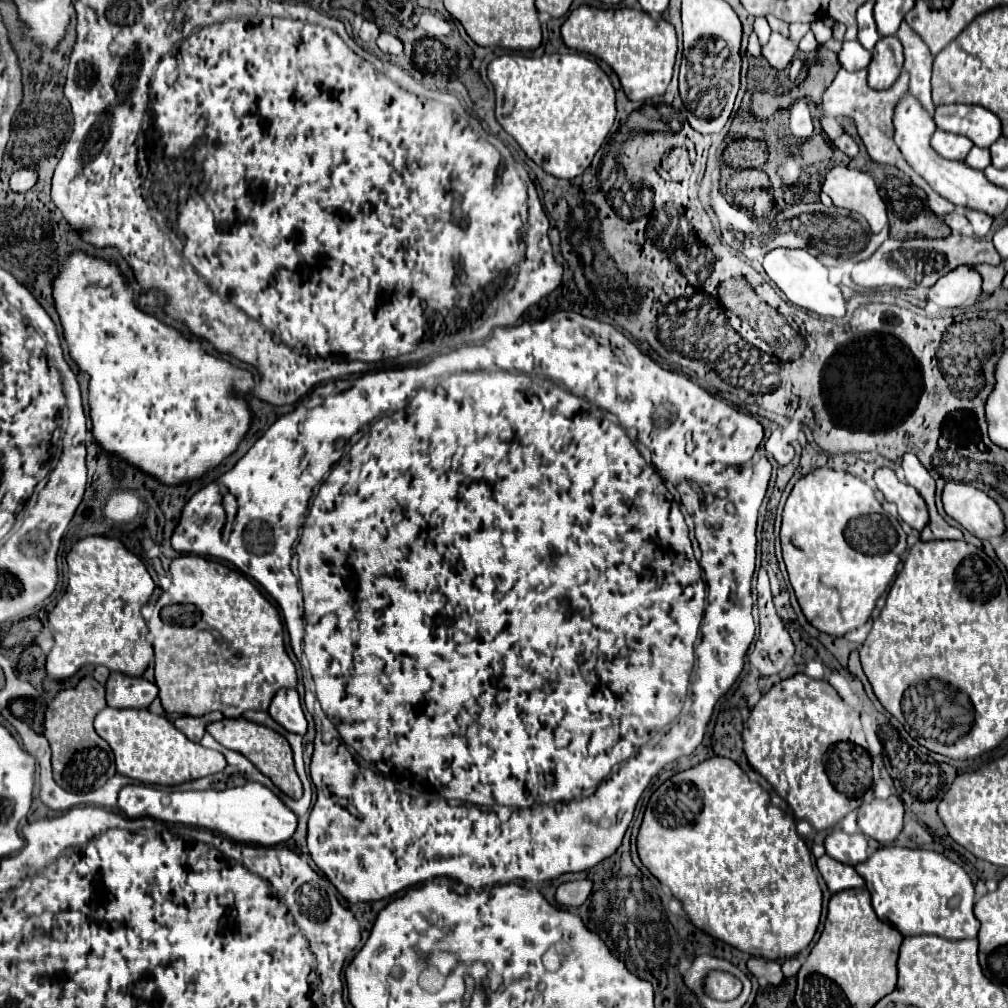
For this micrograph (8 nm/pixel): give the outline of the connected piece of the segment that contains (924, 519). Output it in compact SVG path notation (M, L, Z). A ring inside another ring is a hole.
M887 466L875 472L875 484L883 492L887 502L897 504L903 522L907 522L915 530L923 530L923 526L929 522L929 514L925 500L913 486L899 482L895 472Z

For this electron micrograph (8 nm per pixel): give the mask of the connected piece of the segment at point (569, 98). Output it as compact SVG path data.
M505 54L489 64L487 76L495 88L497 122L517 140L523 152L555 178L575 178L583 174L615 120L615 88L599 64L579 54L543 54L541 58Z

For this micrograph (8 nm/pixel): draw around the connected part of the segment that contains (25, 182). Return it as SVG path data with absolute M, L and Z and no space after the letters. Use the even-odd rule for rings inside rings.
M27 166L27 168L21 168L17 170L11 180L9 180L9 188L13 192L27 192L29 188L33 188L33 184L37 182L37 172L33 166Z

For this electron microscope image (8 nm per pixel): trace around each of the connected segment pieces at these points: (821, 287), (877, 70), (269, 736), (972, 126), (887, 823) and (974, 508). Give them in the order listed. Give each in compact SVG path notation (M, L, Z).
M775 248L765 256L763 268L767 276L783 290L789 302L811 310L819 316L831 316L831 318L843 318L845 316L845 300L839 290L839 286L831 284L827 274L829 270L809 252L805 250L791 250L791 248Z
M897 36L881 38L873 50L869 64L869 86L873 90L889 90L903 70L903 46Z
M223 718L221 722L209 722L207 732L219 744L223 744L225 748L237 750L245 758L249 758L267 778L271 778L271 782L281 792L285 792L291 798L301 798L303 796L303 786L301 786L301 780L299 780L299 776L295 772L295 766L293 766L291 746L281 734L277 734L275 730L271 730L271 728L263 726L263 724L255 724L251 720L245 720L245 718Z
M937 106L935 124L945 132L967 136L979 148L989 148L1001 136L999 116L983 106Z
M897 796L887 800L875 798L869 804L863 804L857 812L857 826L865 836L887 844L893 842L903 828L903 804Z
M949 482L943 490L943 506L953 520L981 540L1005 534L1005 520L997 502L969 484Z

